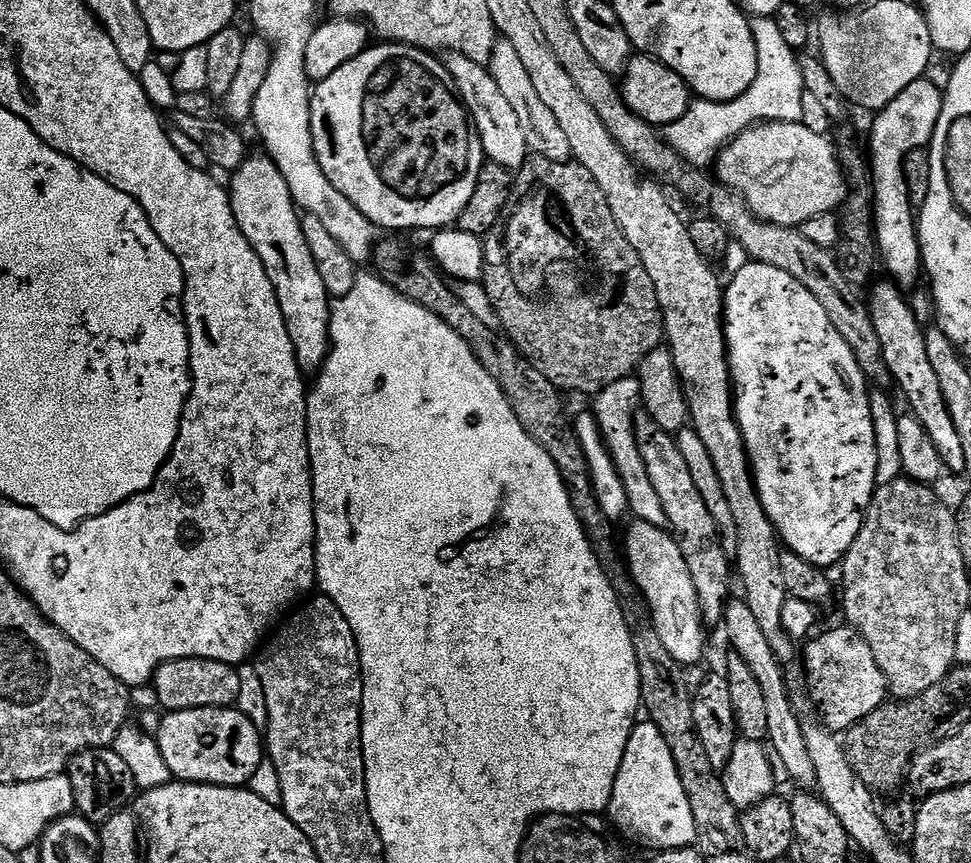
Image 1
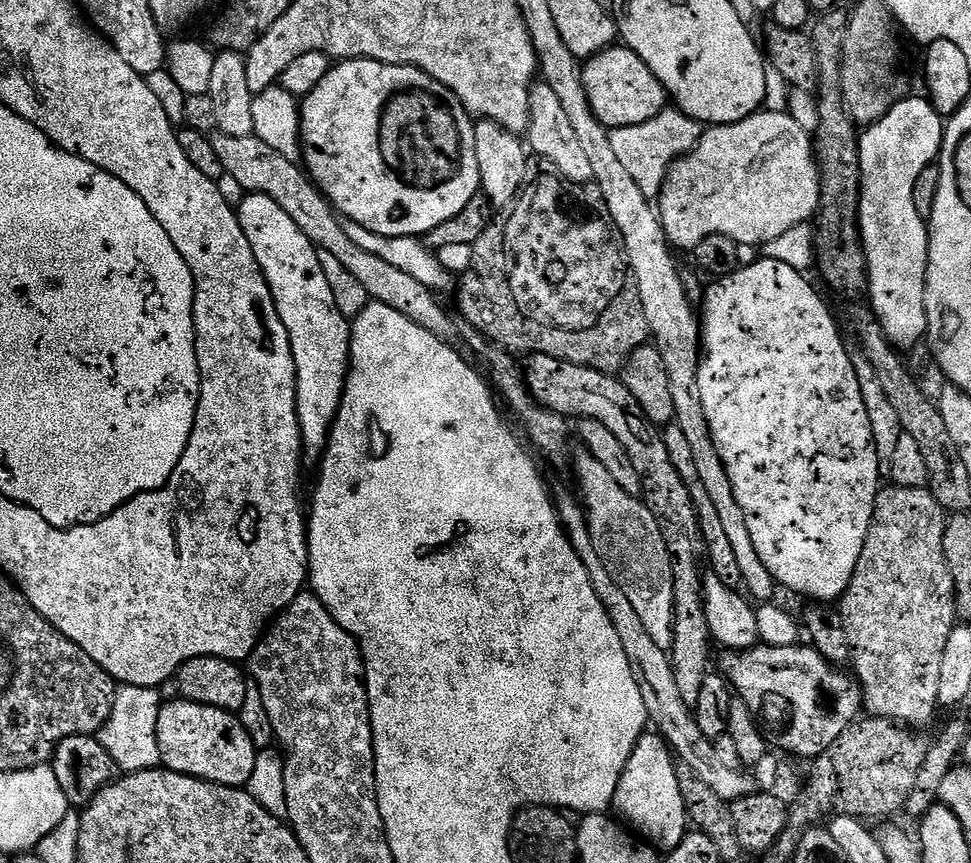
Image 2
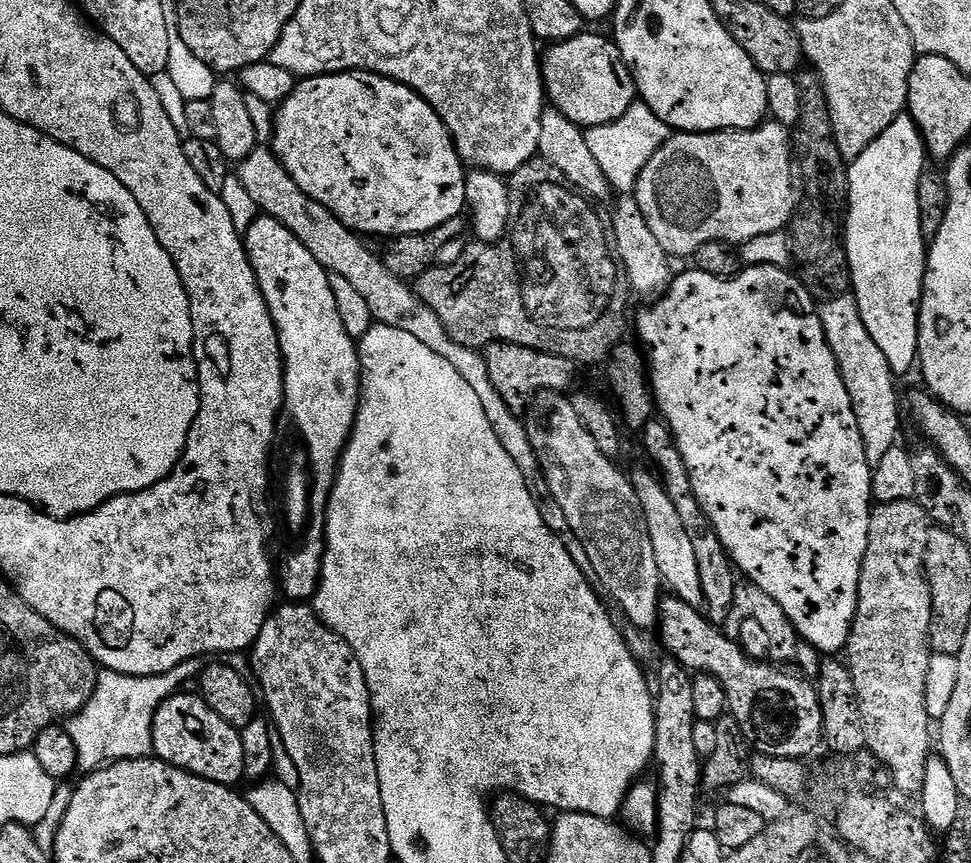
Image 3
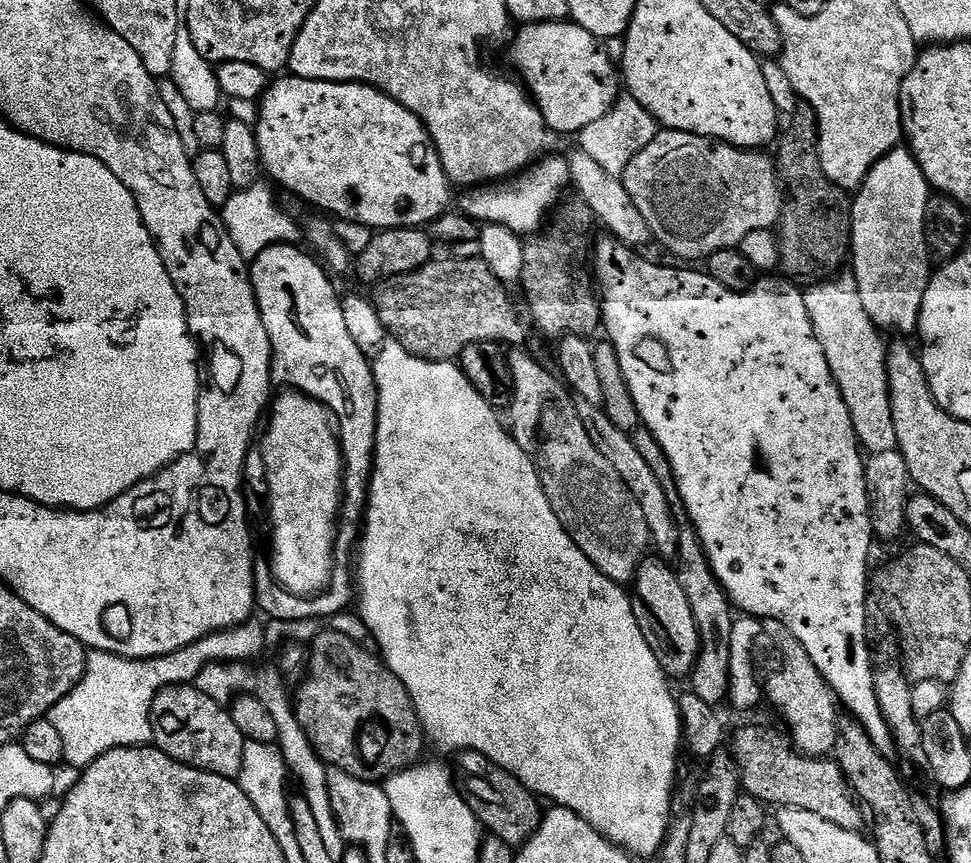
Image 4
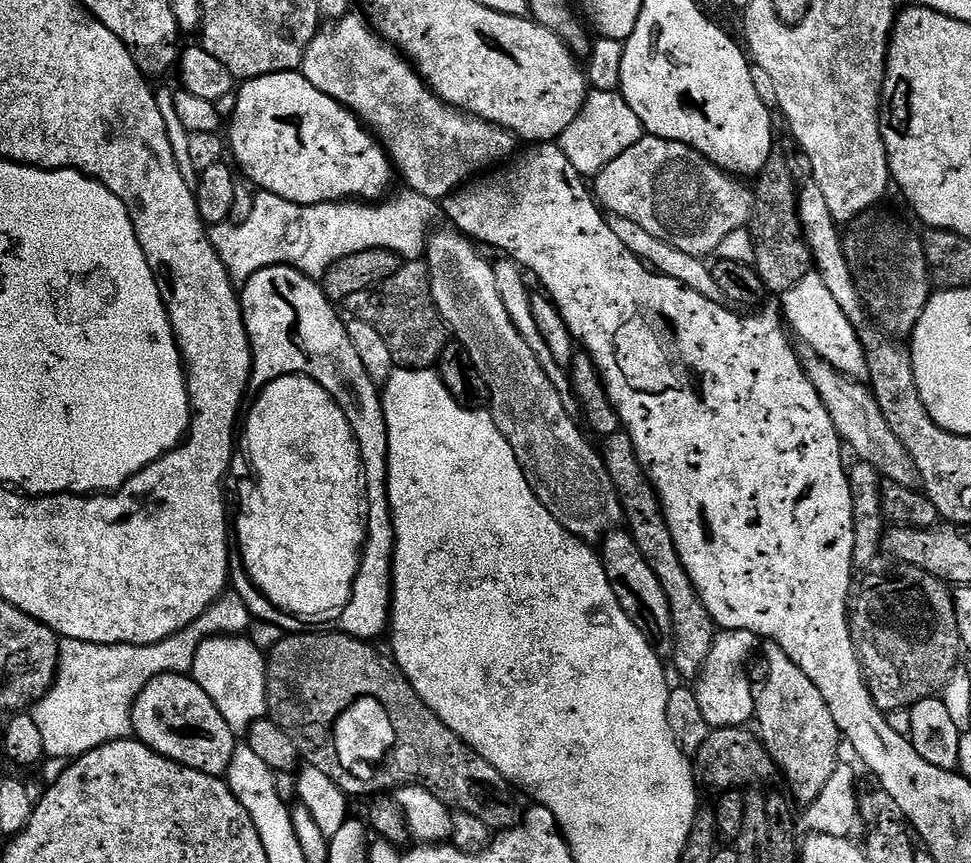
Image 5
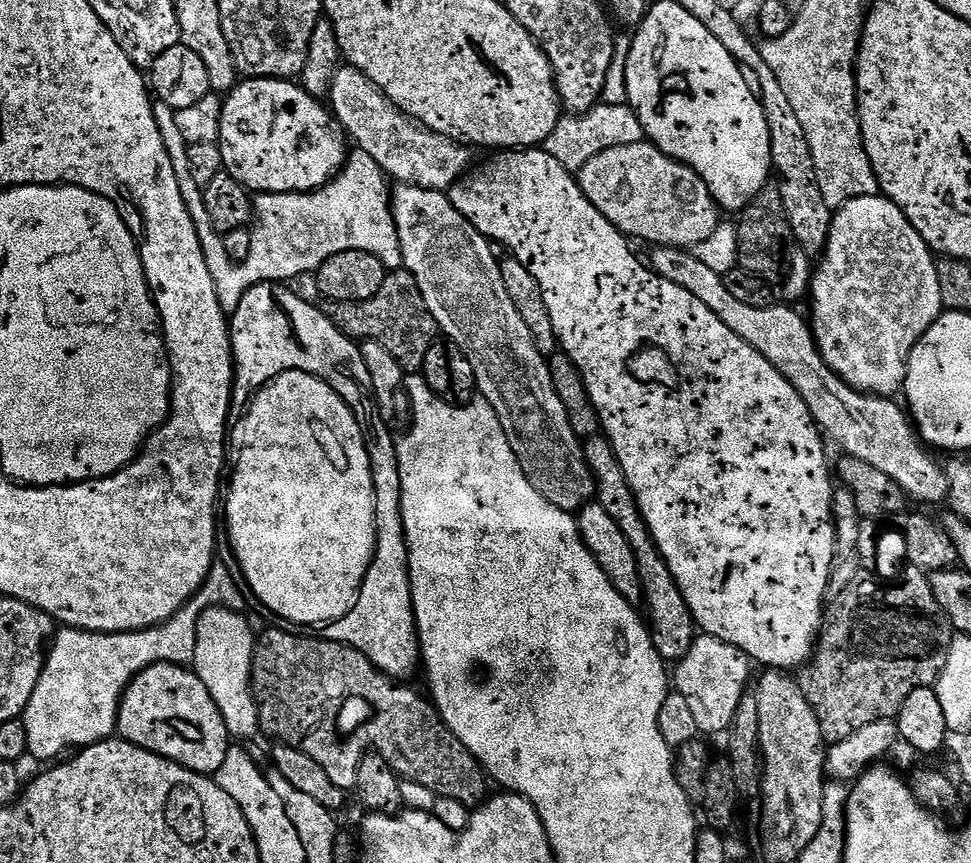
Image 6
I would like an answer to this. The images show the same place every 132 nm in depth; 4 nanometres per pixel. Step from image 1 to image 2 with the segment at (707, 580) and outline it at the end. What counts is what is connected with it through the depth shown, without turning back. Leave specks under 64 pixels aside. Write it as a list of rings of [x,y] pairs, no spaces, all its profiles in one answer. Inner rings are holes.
[[[541,352],[531,353],[525,360],[528,361],[522,364],[523,380],[537,403],[565,418],[576,416],[580,420],[602,422],[602,426],[606,426],[606,430],[610,430],[610,434],[614,434],[614,438],[626,446],[626,454],[630,454],[630,462],[634,462],[634,470],[638,470],[644,491],[642,499],[654,514],[672,559],[674,618],[670,655],[674,678],[678,682],[682,702],[695,706],[698,694],[702,694],[702,682],[710,674],[708,659],[714,649],[704,609],[702,561],[706,553],[690,490],[686,490],[686,482],[682,482],[678,470],[674,470],[674,462],[670,462],[661,429],[647,420],[638,400],[615,375],[590,370]]]

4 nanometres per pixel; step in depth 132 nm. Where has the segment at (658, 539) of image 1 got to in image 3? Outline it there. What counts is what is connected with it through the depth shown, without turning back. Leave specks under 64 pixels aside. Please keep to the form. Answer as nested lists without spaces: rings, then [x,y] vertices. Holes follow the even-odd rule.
[[[541,391],[524,421],[531,445],[544,468],[550,492],[558,506],[562,506],[570,530],[574,530],[584,544],[598,584],[600,580],[599,587],[612,595],[611,603],[616,603],[624,611],[633,629],[655,629],[662,599],[662,581],[646,518],[642,514],[642,502],[638,502],[638,494],[634,494],[629,475],[620,472],[613,457],[602,454],[565,393]]]

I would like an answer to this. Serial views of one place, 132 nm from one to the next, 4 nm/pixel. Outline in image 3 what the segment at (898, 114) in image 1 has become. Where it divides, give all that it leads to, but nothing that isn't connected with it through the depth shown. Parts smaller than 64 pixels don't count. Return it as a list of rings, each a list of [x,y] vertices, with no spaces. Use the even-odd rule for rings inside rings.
[[[902,114],[858,154],[856,160],[848,164],[848,211],[846,213],[846,223],[844,225],[844,248],[848,251],[848,261],[852,271],[851,291],[854,293],[858,308],[861,311],[862,320],[869,330],[870,336],[874,338],[874,343],[882,350],[883,357],[889,362],[890,370],[896,378],[901,378],[908,371],[915,369],[918,364],[920,351],[918,350],[918,330],[920,329],[920,299],[924,296],[924,270],[928,266],[928,248],[926,238],[922,234],[922,222],[920,221],[920,203],[918,202],[918,182],[926,170],[926,149],[924,137],[920,134],[920,127],[912,121],[911,115]]]

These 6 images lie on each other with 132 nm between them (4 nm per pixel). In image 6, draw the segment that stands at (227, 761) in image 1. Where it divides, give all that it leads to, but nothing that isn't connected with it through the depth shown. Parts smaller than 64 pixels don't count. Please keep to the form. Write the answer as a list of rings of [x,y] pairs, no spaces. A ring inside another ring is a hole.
[[[152,664],[132,679],[120,697],[118,732],[131,744],[201,774],[219,772],[230,747],[224,718],[210,691],[194,671],[178,664]]]

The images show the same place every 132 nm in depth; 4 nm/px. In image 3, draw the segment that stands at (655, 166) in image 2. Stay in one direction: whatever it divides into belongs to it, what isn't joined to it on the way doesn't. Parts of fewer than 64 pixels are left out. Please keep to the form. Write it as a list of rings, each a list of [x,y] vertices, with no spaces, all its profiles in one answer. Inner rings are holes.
[[[637,102],[630,106],[630,110],[626,110],[626,114],[622,114],[622,118],[606,126],[587,129],[584,137],[586,146],[590,146],[594,159],[598,161],[598,166],[602,166],[602,174],[606,174],[609,185],[615,191],[617,188],[617,193],[628,194],[635,189],[646,162],[654,158],[656,151],[668,141],[669,135],[668,124],[662,122],[662,118],[658,118],[658,114],[650,110],[650,106]]]

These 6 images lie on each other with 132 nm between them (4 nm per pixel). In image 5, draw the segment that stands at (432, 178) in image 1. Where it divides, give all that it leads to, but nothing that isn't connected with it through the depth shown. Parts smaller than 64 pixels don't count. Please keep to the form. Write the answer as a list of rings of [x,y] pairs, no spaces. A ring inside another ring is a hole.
[[[299,71],[275,72],[274,74],[259,76],[253,80],[243,81],[235,93],[235,100],[236,109],[232,112],[232,125],[229,126],[228,132],[226,131],[226,144],[230,149],[230,156],[236,159],[237,165],[235,164],[235,167],[239,169],[242,176],[242,171],[244,171],[245,178],[250,183],[257,184],[255,187],[259,191],[269,192],[278,198],[282,198],[286,202],[294,202],[295,204],[334,204],[355,200],[360,202],[376,202],[389,195],[390,189],[393,187],[391,184],[392,176],[394,180],[394,165],[389,160],[388,154],[384,150],[384,145],[369,131],[359,116],[354,115],[348,108],[343,108],[334,98],[322,94],[322,90],[318,90],[318,86],[310,86],[308,79]]]

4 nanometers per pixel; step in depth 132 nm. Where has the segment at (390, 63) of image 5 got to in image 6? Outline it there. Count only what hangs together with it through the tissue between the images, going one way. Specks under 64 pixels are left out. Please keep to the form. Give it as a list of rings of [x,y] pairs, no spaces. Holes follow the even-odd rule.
[[[341,66],[337,70],[330,93],[331,100],[330,111],[350,137],[351,143],[366,150],[366,154],[378,162],[385,176],[393,181],[444,192],[465,175],[473,163],[471,147],[431,132],[425,124],[409,118],[357,68]]]

